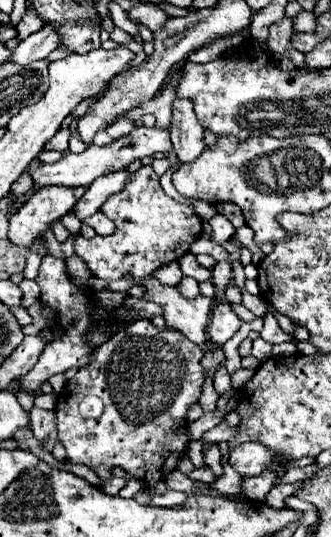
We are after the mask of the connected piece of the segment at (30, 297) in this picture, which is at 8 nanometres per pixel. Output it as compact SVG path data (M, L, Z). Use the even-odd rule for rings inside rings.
M23 280L19 284L19 288L23 290L23 306L33 306L39 302L39 286L35 280Z

